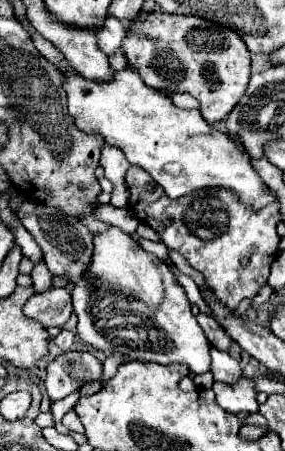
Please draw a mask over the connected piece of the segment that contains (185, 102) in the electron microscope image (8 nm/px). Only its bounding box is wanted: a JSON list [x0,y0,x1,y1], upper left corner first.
[169,94,199,110]

